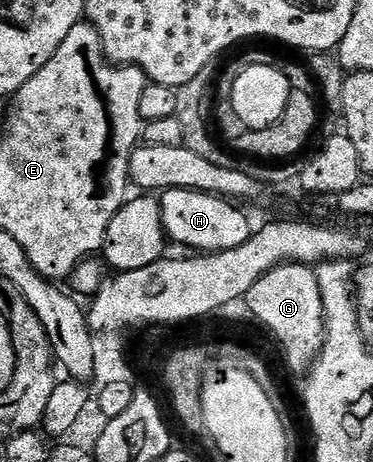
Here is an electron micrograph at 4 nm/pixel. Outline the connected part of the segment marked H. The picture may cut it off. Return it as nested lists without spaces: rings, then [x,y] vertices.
[[[171,188],[162,193],[159,203],[166,235],[172,241],[174,239],[185,246],[195,248],[191,250],[212,252],[236,249],[253,235],[253,227],[251,228],[246,214],[238,209],[238,205],[225,198],[211,196],[206,192]]]

